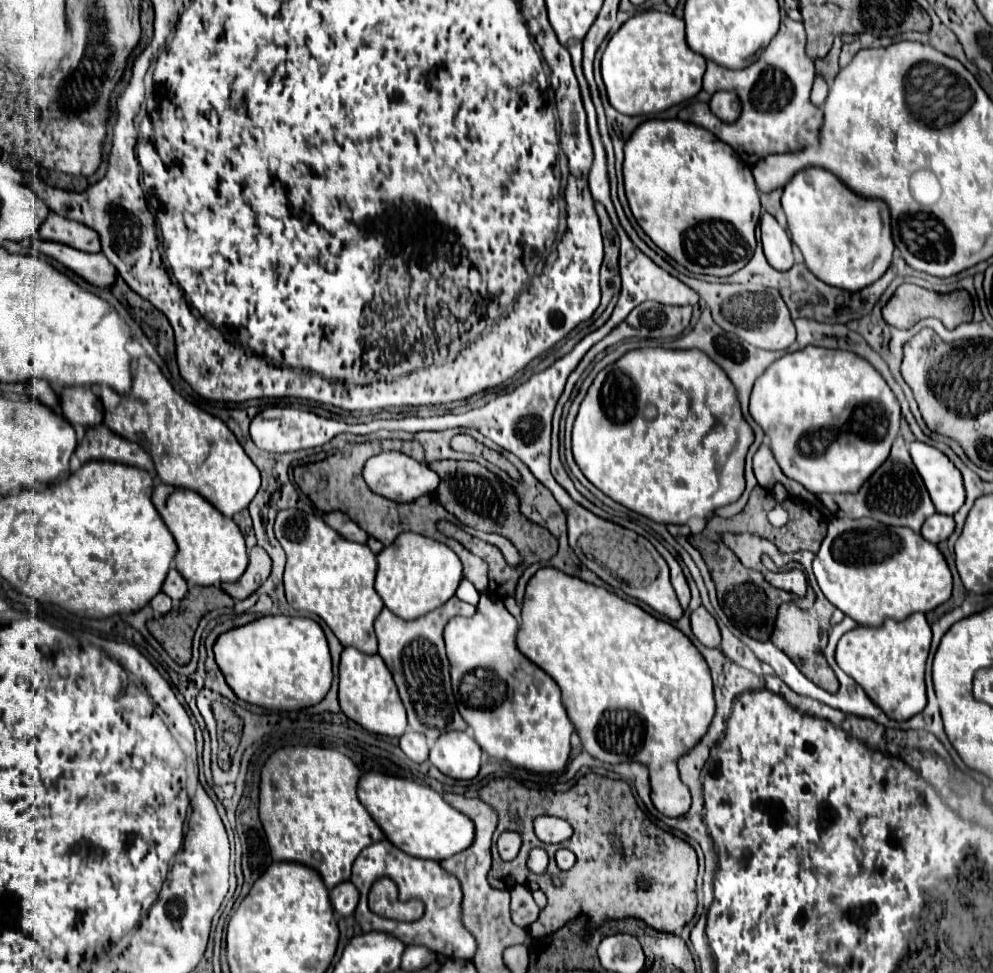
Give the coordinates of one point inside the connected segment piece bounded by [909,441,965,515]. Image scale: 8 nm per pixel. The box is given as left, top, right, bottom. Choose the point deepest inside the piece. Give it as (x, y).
(943, 481)

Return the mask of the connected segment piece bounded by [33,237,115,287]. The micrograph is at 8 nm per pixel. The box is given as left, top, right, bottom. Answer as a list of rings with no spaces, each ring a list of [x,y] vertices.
[[[33,239],[33,245],[47,257],[59,261],[67,269],[81,275],[85,281],[101,287],[109,287],[115,281],[115,267],[103,257],[103,253],[85,253],[63,243]]]

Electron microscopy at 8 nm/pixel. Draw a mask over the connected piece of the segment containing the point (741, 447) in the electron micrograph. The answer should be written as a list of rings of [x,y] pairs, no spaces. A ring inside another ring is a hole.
[[[647,347],[647,349],[635,349],[635,351],[625,353],[619,361],[615,361],[615,363],[607,365],[603,371],[599,371],[599,375],[591,383],[591,387],[579,407],[579,413],[577,413],[577,419],[573,425],[573,457],[575,457],[575,463],[579,465],[579,469],[583,471],[583,475],[613,501],[653,519],[655,523],[663,523],[663,525],[669,525],[669,523],[685,525],[691,517],[707,519],[717,507],[737,501],[741,497],[741,493],[745,491],[743,467],[745,467],[745,455],[747,455],[747,449],[751,443],[753,443],[753,431],[751,431],[749,423],[743,419],[733,383],[723,373],[723,369],[719,369],[719,365],[715,365],[701,351],[675,351],[675,349]],[[649,405],[655,407],[655,411],[657,411],[657,417],[651,421],[647,421],[647,417],[643,417],[643,407],[649,407]]]

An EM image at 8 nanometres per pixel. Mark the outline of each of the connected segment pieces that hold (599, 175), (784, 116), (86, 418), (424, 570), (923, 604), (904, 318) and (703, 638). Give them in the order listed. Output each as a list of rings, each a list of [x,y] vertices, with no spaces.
[[[591,115],[587,123],[589,123],[589,135],[591,135],[591,143],[593,143],[593,155],[595,155],[591,171],[589,171],[589,189],[593,195],[593,201],[603,203],[607,211],[615,211],[613,203],[609,201],[609,179],[607,179],[607,167],[603,163],[605,149],[603,149],[599,131],[597,131],[597,119]]]
[[[781,9],[781,27],[771,43],[765,47],[761,57],[745,69],[733,71],[725,69],[713,61],[707,61],[707,71],[703,77],[703,89],[707,93],[733,91],[739,95],[743,105],[743,115],[727,125],[719,121],[705,103],[689,103],[679,111],[679,119],[695,123],[699,127],[711,129],[723,143],[733,147],[747,167],[753,167],[759,159],[771,153],[799,151],[813,145],[817,129],[821,125],[821,111],[811,105],[809,93],[815,79],[813,59],[805,53],[805,29],[803,23],[793,21],[785,9]]]
[[[67,389],[67,393],[61,393],[61,403],[71,425],[95,427],[103,423],[103,403],[93,389]]]
[[[401,533],[377,555],[377,565],[375,591],[383,599],[385,607],[405,621],[419,619],[441,607],[455,595],[457,585],[463,579],[459,557],[447,545],[417,533]]]
[[[831,519],[829,523],[829,531],[821,543],[821,549],[819,553],[815,555],[813,559],[813,573],[817,577],[817,583],[823,591],[823,595],[837,607],[841,609],[847,617],[855,619],[859,625],[881,625],[883,619],[905,619],[909,617],[911,613],[915,611],[921,611],[921,613],[927,613],[927,611],[933,611],[937,605],[945,603],[949,597],[951,597],[951,587],[953,587],[953,579],[951,579],[951,571],[945,563],[945,557],[941,555],[941,551],[937,549],[937,545],[931,545],[929,541],[925,541],[919,533],[907,529],[907,527],[887,527],[883,523],[877,523],[877,521],[871,521],[871,519]]]
[[[903,283],[897,287],[895,295],[889,299],[889,303],[883,307],[883,319],[897,327],[897,329],[909,329],[913,327],[919,319],[927,319],[927,317],[937,317],[947,329],[955,329],[957,325],[961,325],[963,321],[971,321],[973,317],[973,301],[971,295],[967,291],[953,291],[953,293],[935,293],[917,285],[909,285]]]
[[[703,605],[691,613],[691,629],[693,629],[693,635],[705,647],[719,647],[719,641],[721,641],[719,627],[717,627],[715,619],[711,617],[711,613]]]

